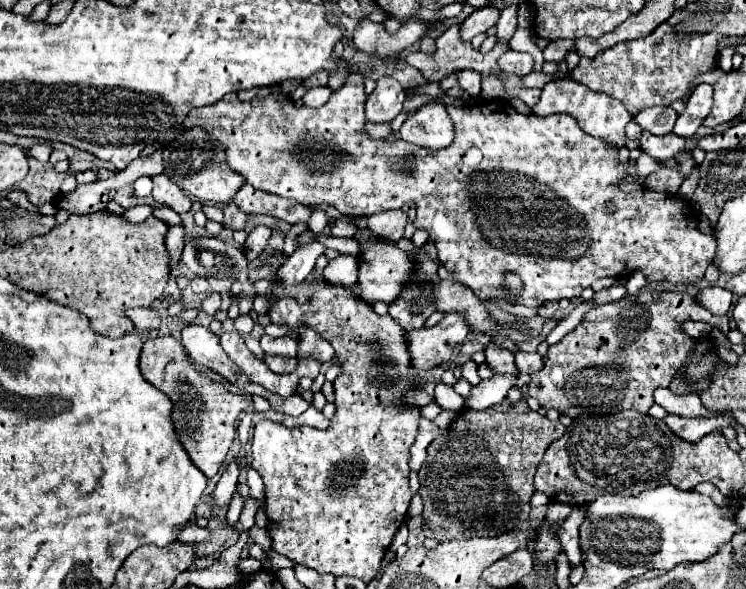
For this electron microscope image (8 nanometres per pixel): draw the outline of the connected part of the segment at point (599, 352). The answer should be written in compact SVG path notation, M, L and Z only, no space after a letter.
M644 290L636 296L626 294L624 298L592 308L582 322L566 334L558 344L552 344L546 354L546 362L540 372L532 374L528 384L528 394L540 402L544 410L558 410L566 416L580 414L616 414L620 410L638 410L646 414L654 404L654 390L668 388L676 372L688 364L694 352L694 338L682 330L682 324L688 320L708 322L712 326L724 328L728 334L728 318L714 316L704 306L696 302L694 296L686 292L656 292Z

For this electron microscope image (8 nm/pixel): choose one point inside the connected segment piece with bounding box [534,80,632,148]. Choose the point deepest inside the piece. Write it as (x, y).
(596, 113)

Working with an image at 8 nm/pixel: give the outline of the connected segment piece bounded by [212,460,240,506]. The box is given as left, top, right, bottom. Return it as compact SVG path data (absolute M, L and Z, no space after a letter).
M232 460L232 462L226 466L226 472L222 474L216 490L212 492L214 504L218 504L218 506L230 504L230 498L232 498L232 494L234 494L234 490L236 490L236 484L238 484L238 474L240 474L238 462Z

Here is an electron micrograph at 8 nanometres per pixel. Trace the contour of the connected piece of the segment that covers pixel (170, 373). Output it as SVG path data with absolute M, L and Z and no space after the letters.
M156 336L144 342L140 354L140 372L152 386L162 390L172 400L172 424L180 444L188 452L192 464L202 470L206 478L212 478L226 460L228 448L236 436L234 422L238 414L250 406L252 398L244 394L232 394L220 382L210 380L208 372L196 370L186 348L174 336Z

